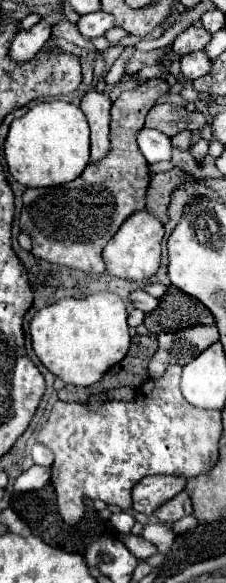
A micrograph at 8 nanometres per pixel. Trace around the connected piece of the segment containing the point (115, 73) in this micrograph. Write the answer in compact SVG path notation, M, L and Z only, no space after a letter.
M128 46L121 53L121 56L114 62L110 71L105 76L106 85L109 87L115 86L124 74L124 64L128 58L134 53L135 49L133 46Z

